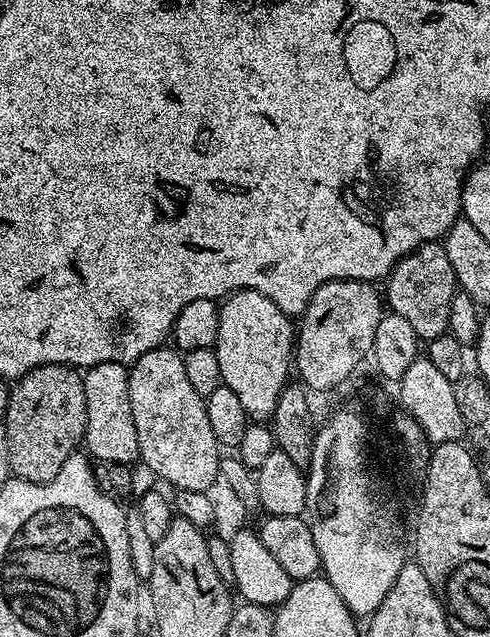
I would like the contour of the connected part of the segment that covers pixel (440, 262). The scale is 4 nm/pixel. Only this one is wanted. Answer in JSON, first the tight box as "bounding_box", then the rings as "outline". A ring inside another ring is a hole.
{"bounding_box":[383,241,458,341],"outline":[[[437,241],[422,243],[412,253],[402,257],[383,283],[383,299],[388,310],[405,318],[421,341],[434,339],[450,330],[453,298],[458,298],[458,295],[457,274],[455,269],[451,269],[451,261],[447,261],[444,246]]]}

